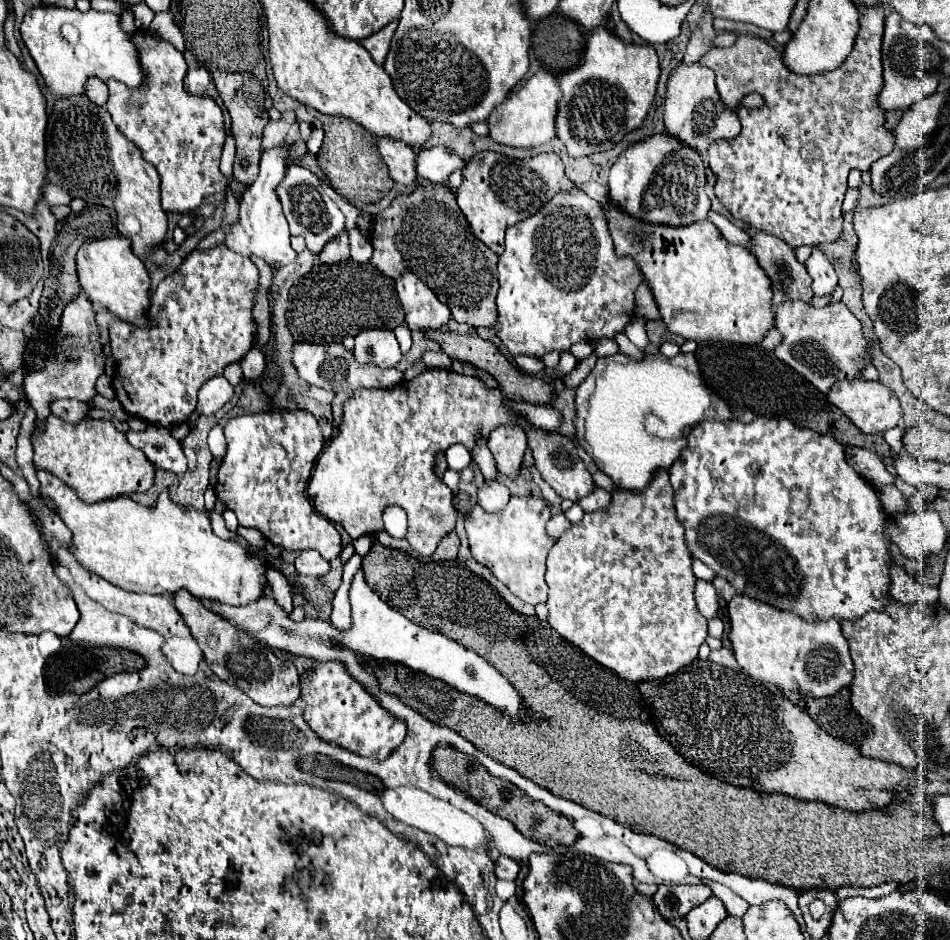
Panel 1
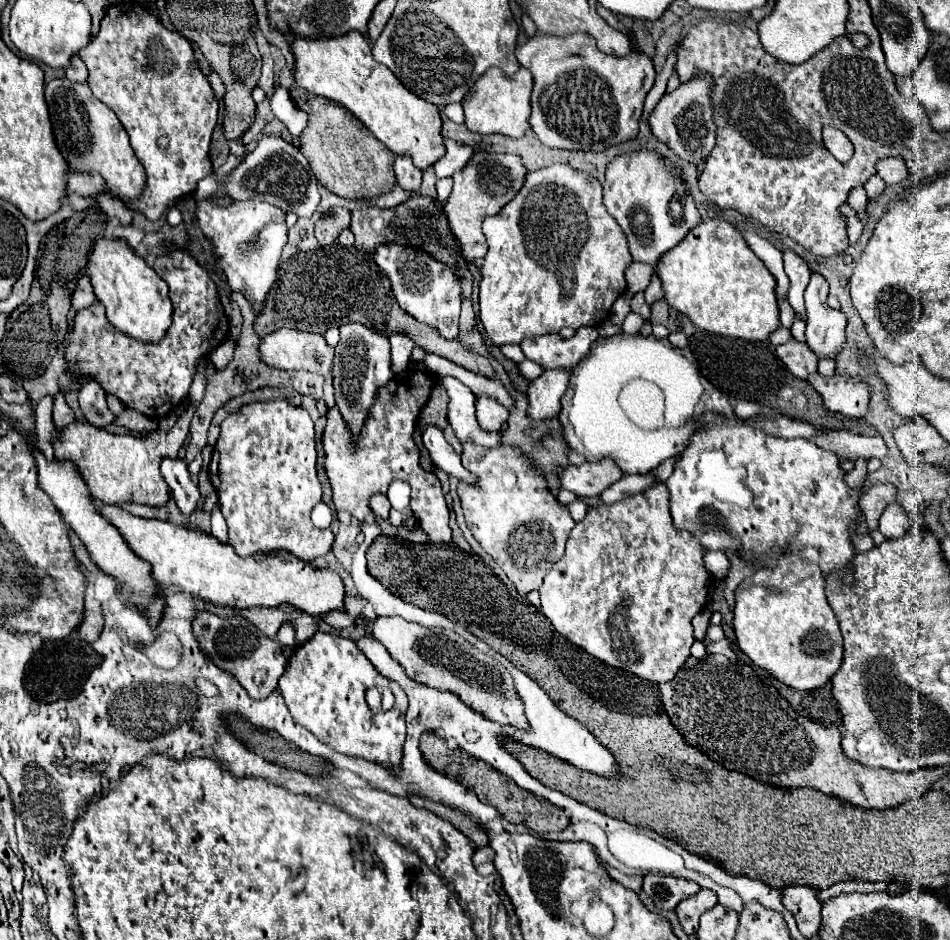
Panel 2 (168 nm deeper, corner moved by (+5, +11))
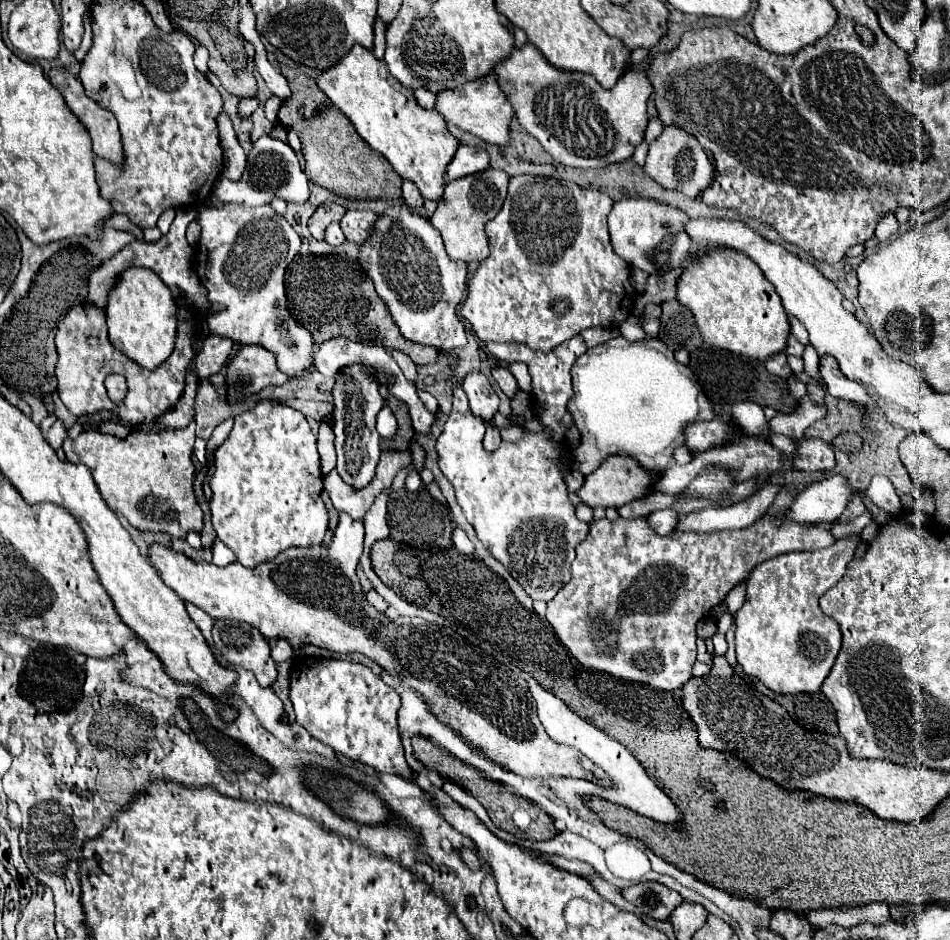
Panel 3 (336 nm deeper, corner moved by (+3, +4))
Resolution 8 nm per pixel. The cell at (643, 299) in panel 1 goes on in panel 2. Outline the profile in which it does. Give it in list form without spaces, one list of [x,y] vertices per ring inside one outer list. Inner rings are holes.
[[[656,272],[652,274],[652,282],[650,282],[650,286],[644,290],[644,298],[646,298],[646,302],[648,302],[648,304],[654,304],[656,300],[664,298],[662,282],[660,282],[660,276],[658,276]]]

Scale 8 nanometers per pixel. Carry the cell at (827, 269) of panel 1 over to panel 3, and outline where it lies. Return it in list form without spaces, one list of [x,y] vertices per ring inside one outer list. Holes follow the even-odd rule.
[[[830,355],[820,357],[820,375],[822,375],[830,395],[834,395],[838,399],[854,401],[854,403],[862,405],[866,409],[866,413],[870,413],[876,407],[876,403],[870,397],[866,397],[866,391],[862,385],[846,379],[846,375],[842,375],[838,361],[834,357],[830,357]]]

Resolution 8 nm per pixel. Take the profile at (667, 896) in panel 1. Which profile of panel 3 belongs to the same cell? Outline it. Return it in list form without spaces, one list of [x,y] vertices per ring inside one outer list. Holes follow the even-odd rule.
[[[654,881],[636,883],[628,889],[622,889],[622,893],[628,901],[632,903],[638,901],[638,907],[642,909],[642,913],[660,921],[668,919],[670,913],[684,901],[678,891],[672,891],[666,885],[654,883]]]

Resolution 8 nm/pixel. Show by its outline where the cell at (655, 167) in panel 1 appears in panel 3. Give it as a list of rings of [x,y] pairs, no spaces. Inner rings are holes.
[[[646,197],[620,199],[614,203],[608,215],[614,251],[618,251],[618,255],[626,259],[632,267],[646,273],[662,273],[682,267],[682,263],[688,259],[688,251],[692,245],[692,239],[684,229],[688,221],[690,217],[684,211]]]

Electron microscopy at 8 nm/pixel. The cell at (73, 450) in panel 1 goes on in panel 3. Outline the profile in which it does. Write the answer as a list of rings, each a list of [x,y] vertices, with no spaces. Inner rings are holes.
[[[194,423],[162,433],[132,431],[126,439],[116,439],[114,435],[98,431],[84,431],[78,439],[66,439],[62,447],[70,463],[84,463],[92,471],[92,477],[106,505],[114,513],[122,513],[132,527],[164,531],[174,537],[186,537],[190,529],[202,531],[202,511],[194,499],[194,463],[190,459],[194,449]]]

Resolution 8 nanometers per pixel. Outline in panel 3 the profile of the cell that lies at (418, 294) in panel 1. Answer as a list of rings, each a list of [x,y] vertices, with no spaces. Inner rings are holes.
[[[402,207],[388,209],[376,223],[370,241],[362,245],[358,259],[406,339],[444,351],[466,345],[464,321],[458,315],[458,307],[466,299],[466,263],[448,257],[438,229],[428,219]]]

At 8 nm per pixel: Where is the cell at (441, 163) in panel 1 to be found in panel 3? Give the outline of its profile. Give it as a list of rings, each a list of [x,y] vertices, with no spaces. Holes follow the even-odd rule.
[[[460,145],[454,159],[446,169],[446,181],[454,181],[478,171],[488,169],[488,153],[480,147],[466,147]]]

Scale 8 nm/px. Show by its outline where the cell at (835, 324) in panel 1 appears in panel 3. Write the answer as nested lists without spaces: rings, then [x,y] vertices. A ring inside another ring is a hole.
[[[794,373],[788,377],[788,385],[790,385],[790,393],[792,393],[792,395],[794,395],[798,401],[800,401],[800,399],[806,395],[806,383],[798,381]]]

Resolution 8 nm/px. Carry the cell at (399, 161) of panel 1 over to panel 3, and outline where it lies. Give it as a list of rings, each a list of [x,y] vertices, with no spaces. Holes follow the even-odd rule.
[[[408,179],[402,181],[402,199],[404,199],[404,203],[408,207],[422,207],[422,203],[424,203],[424,199],[422,199],[416,183],[408,181]]]

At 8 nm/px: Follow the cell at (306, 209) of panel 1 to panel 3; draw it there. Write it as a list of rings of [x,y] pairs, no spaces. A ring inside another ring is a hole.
[[[268,135],[254,141],[252,151],[246,161],[246,171],[242,179],[232,181],[224,175],[220,175],[214,183],[214,195],[222,203],[240,203],[240,205],[270,205],[274,197],[284,199],[286,203],[306,203],[310,199],[308,179],[304,171],[300,169],[296,153],[290,149],[288,143],[282,143],[278,139],[272,139]]]

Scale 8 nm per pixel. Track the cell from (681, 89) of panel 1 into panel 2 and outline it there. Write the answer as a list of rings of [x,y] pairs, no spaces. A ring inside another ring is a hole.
[[[696,76],[696,80],[676,88],[670,94],[664,94],[654,112],[650,114],[650,128],[658,142],[664,142],[680,160],[698,166],[706,160],[716,144],[716,126],[712,122],[712,106],[710,106],[710,78]]]

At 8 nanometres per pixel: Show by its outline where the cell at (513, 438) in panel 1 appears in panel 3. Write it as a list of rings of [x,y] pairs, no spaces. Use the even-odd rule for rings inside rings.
[[[470,373],[466,375],[462,389],[470,399],[470,411],[484,423],[492,423],[494,413],[498,413],[500,399],[494,393],[490,381],[482,373]]]

